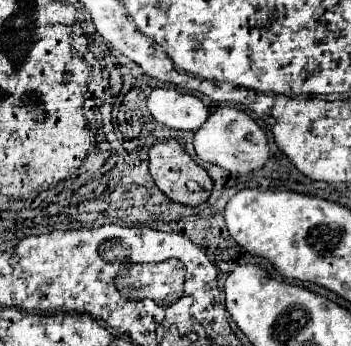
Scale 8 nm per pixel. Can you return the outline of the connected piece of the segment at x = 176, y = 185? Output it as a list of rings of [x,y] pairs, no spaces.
[[[171,139],[171,141],[157,141],[151,151],[149,151],[149,169],[153,175],[153,181],[157,183],[157,187],[175,203],[181,205],[201,205],[209,199],[211,191],[213,191],[213,179],[207,175],[207,171],[203,167],[199,167],[189,153],[185,151],[185,147]]]

